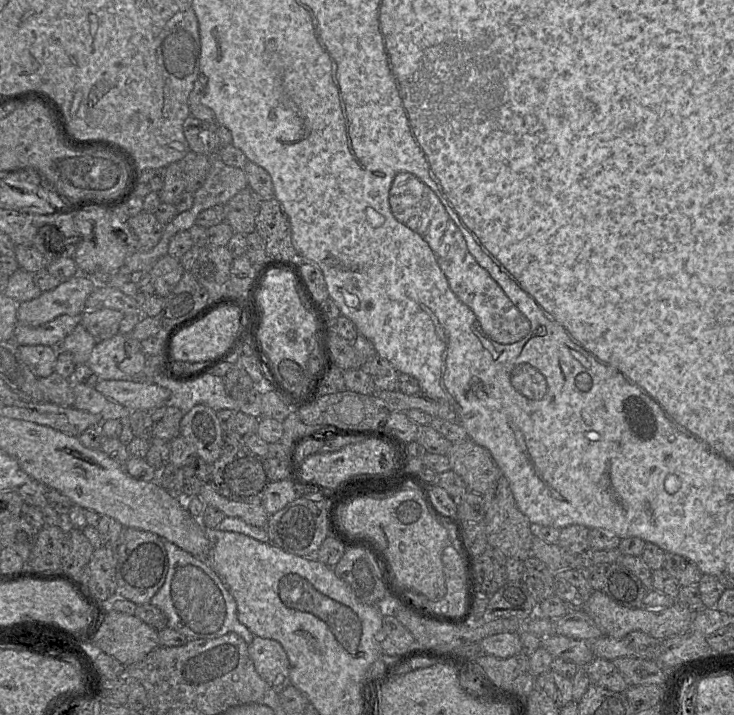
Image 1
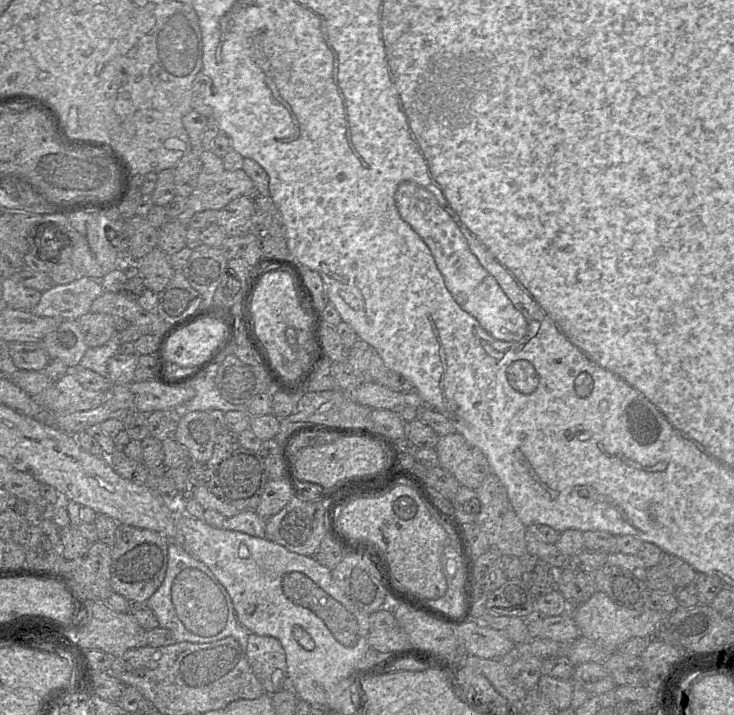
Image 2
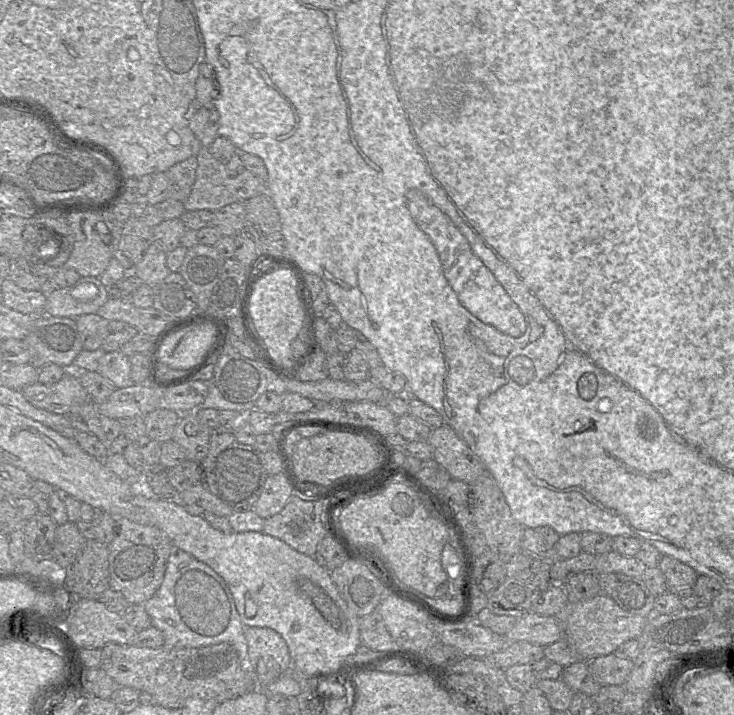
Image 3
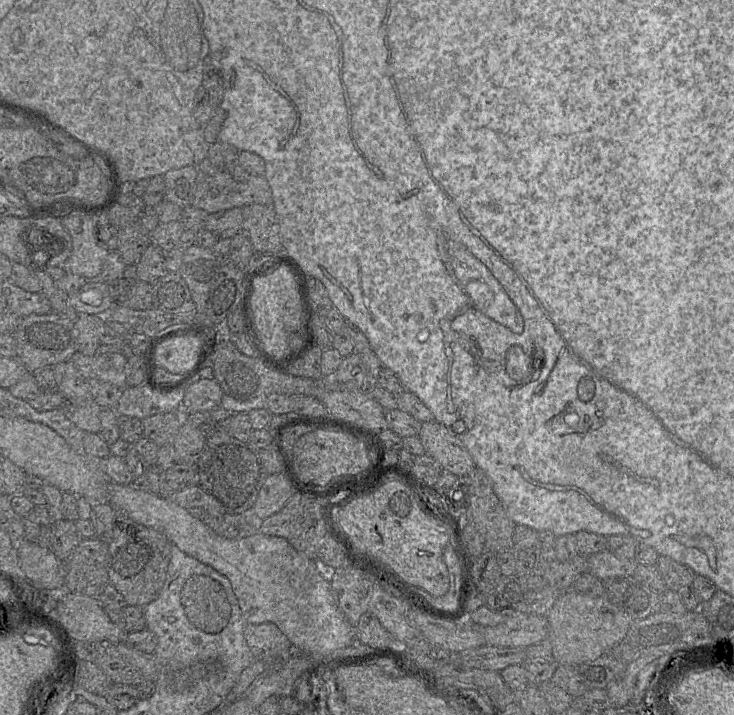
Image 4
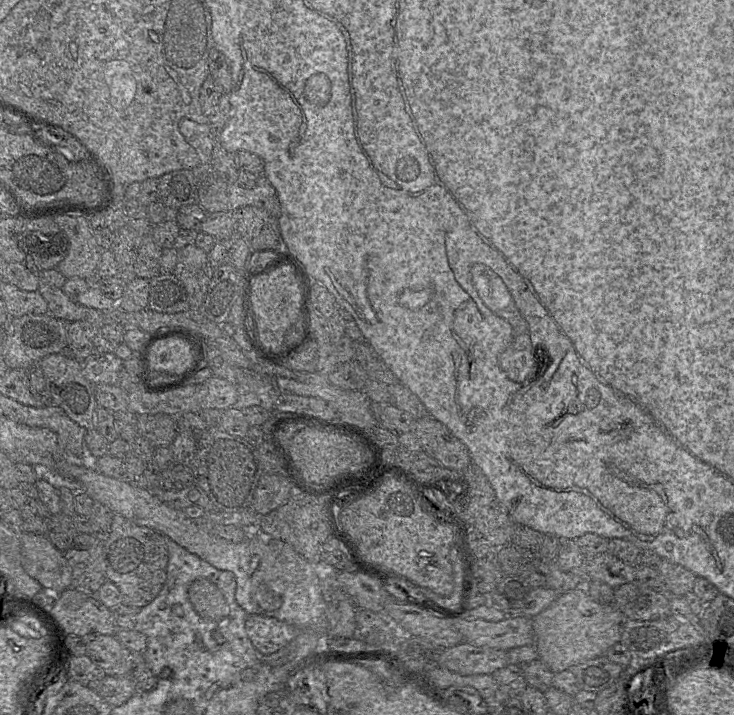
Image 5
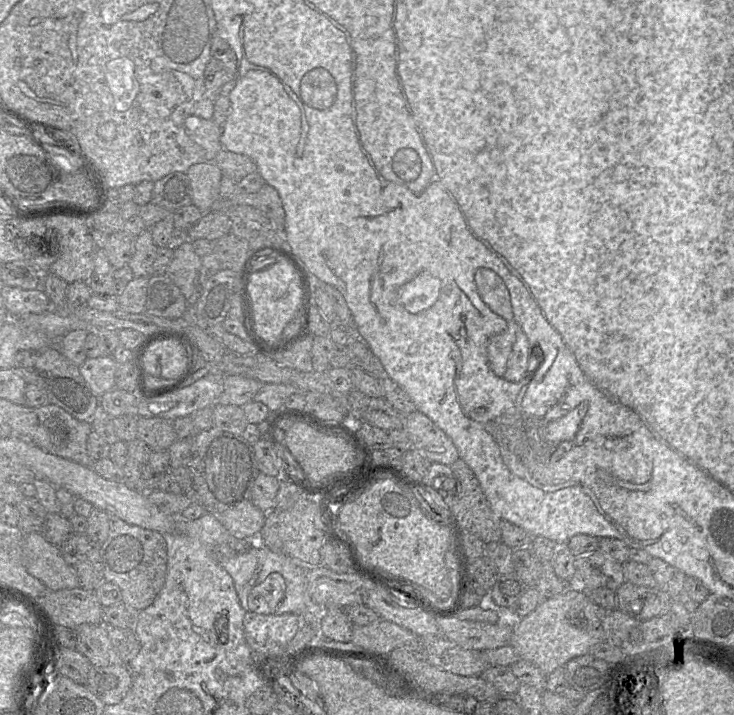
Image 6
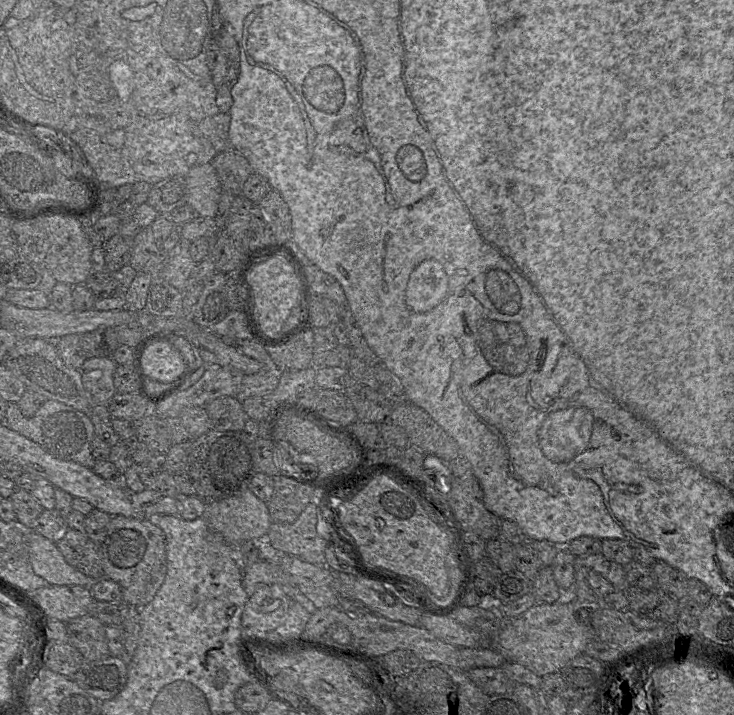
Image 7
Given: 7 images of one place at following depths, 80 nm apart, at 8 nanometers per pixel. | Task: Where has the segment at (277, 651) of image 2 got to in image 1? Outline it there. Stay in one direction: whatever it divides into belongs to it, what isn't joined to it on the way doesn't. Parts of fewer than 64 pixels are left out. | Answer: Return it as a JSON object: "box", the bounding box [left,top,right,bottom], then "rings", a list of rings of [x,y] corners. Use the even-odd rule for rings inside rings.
{"box":[249,636,291,693],"rings":[[[255,636],[249,644],[249,655],[259,676],[276,693],[291,684],[289,660],[279,642]]]}

